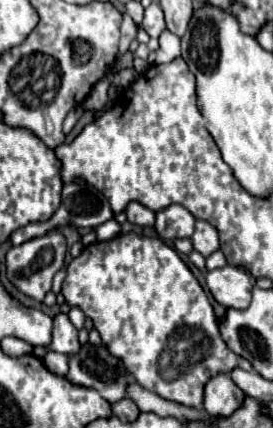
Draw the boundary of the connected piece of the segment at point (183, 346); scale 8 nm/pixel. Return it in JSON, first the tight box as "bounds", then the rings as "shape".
{"bounds":[63,231,247,409],"shape":[[[129,231],[119,233],[109,241],[87,245],[81,255],[67,265],[63,295],[71,307],[79,307],[85,317],[93,321],[93,327],[99,331],[105,347],[127,367],[127,371],[131,371],[137,383],[167,401],[201,409],[207,379],[217,373],[229,373],[231,369],[247,363],[225,347],[219,337],[217,317],[203,287],[183,263],[179,253],[159,237],[145,237]]]}

